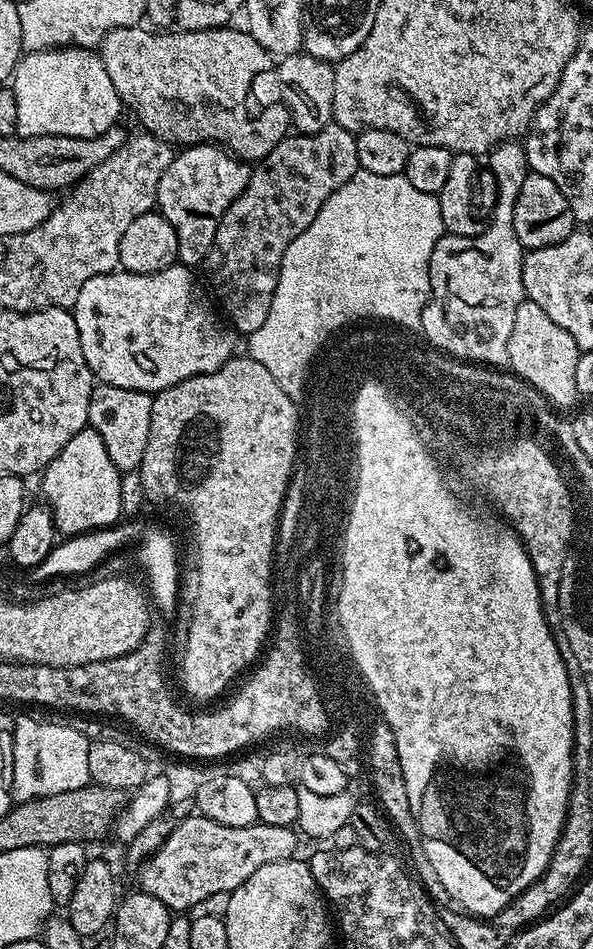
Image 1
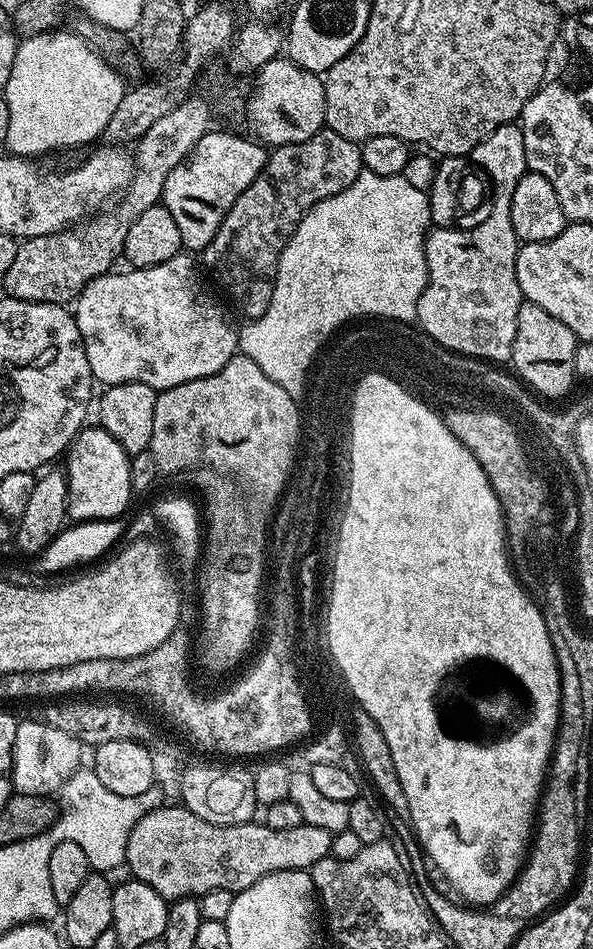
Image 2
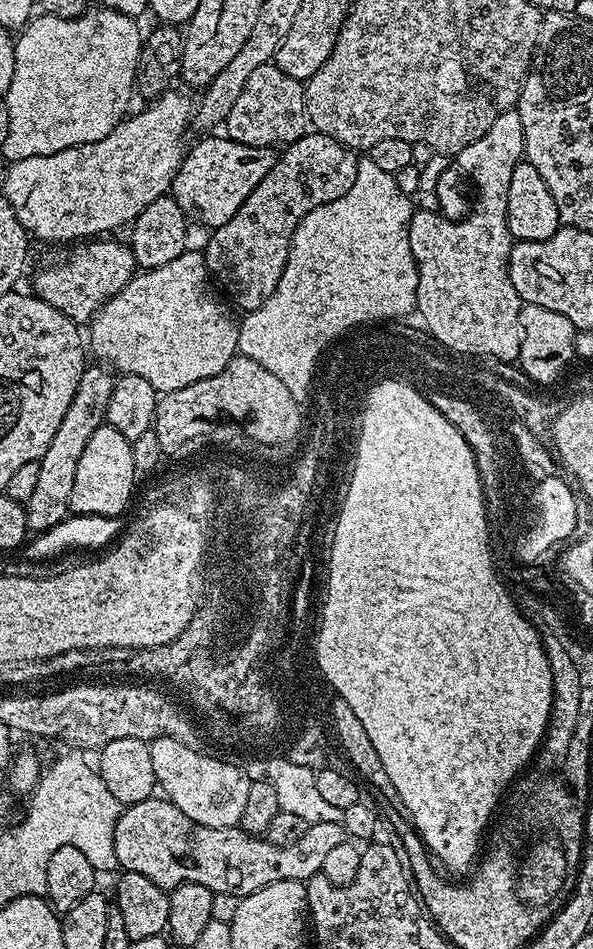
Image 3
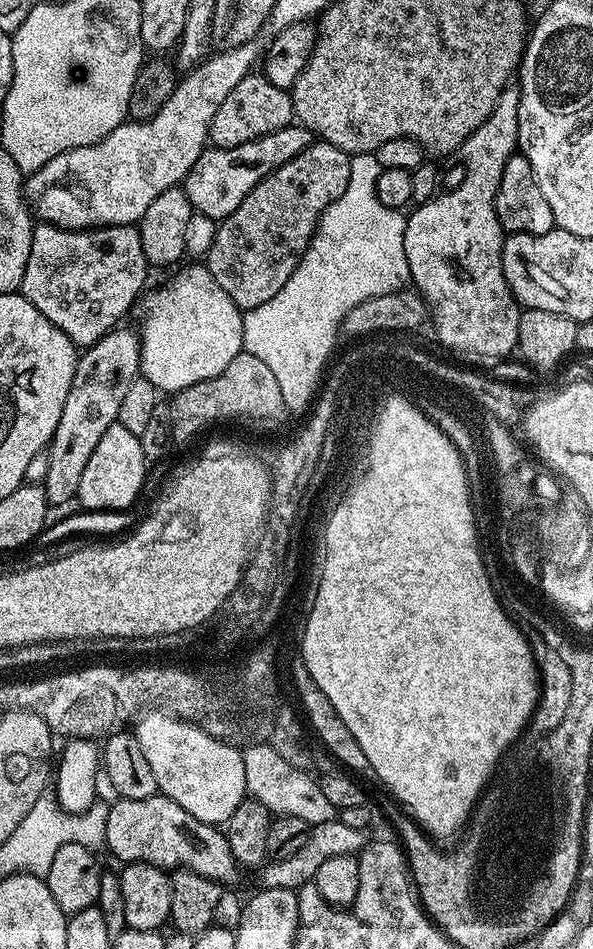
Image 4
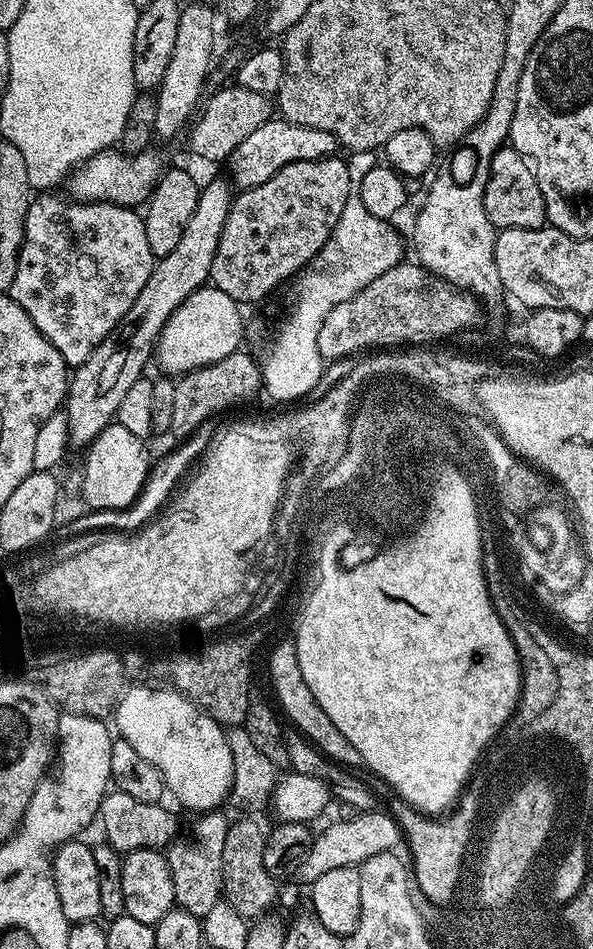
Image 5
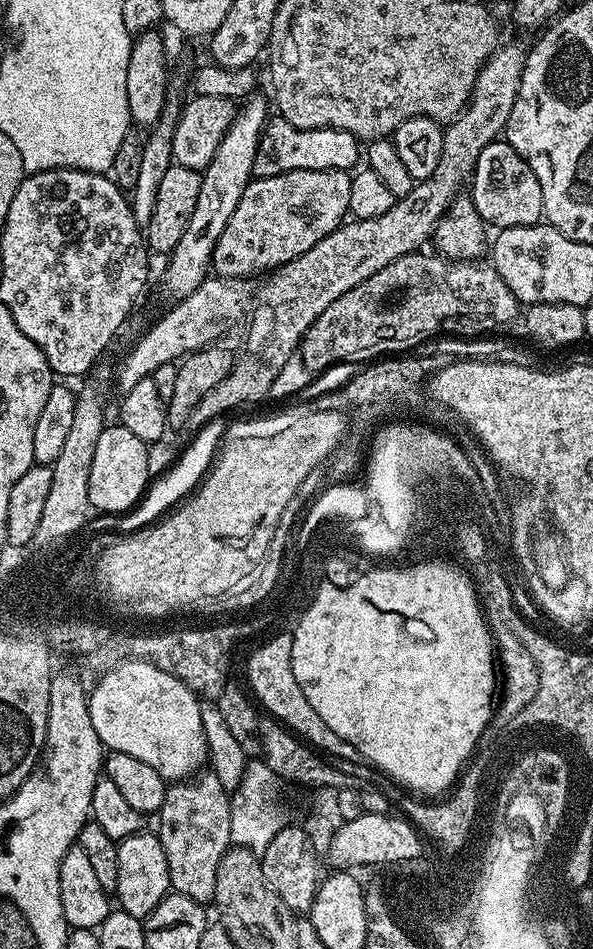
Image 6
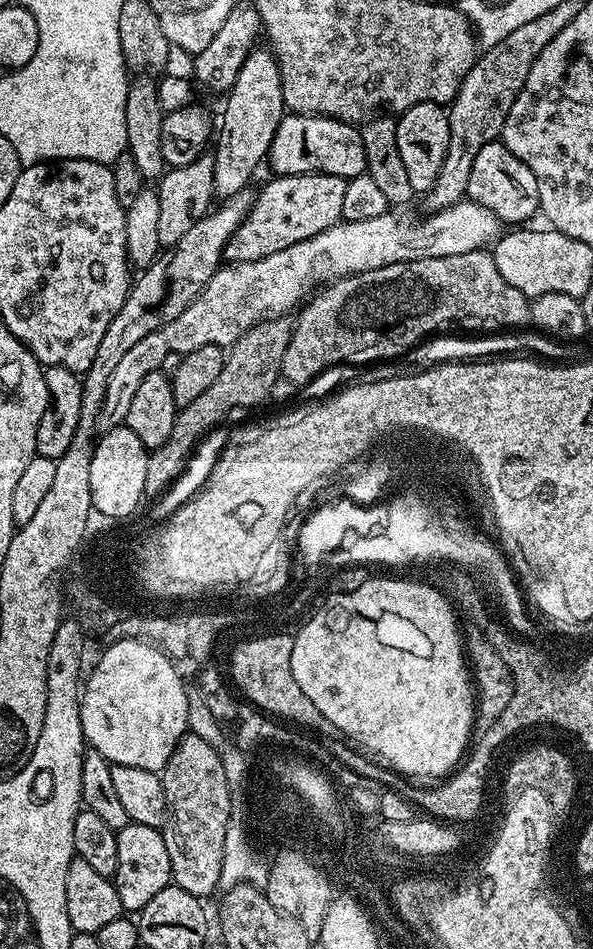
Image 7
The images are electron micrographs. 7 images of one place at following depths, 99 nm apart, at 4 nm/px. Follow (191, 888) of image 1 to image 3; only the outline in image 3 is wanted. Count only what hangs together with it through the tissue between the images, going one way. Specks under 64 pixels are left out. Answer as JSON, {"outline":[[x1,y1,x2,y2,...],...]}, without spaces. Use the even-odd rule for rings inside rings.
{"outline":[[153,798,143,800,137,804,129,804,123,809,120,818,114,828,114,851,117,854,117,862,124,872,133,872,134,874,143,874,145,878,150,878,150,882,154,882,154,886,165,890,171,890,182,886,183,884,197,884,198,886,206,886,213,894,221,892,222,894,234,894,237,898,254,894,254,890,262,890,262,886,270,886,270,882,282,882,283,880,303,880,308,881,310,877,317,875,321,871,325,857,346,841,346,833,343,823,338,822,318,822,317,824,309,824,306,834,302,834,302,838,298,838,298,842,291,843,290,846,276,846,274,842,270,842,263,835,252,835,244,832,239,826,231,828,230,826,202,826,198,822,194,822,190,818,186,818,186,814,182,814,182,810,178,810,178,806,174,806,172,801,167,798]]}

